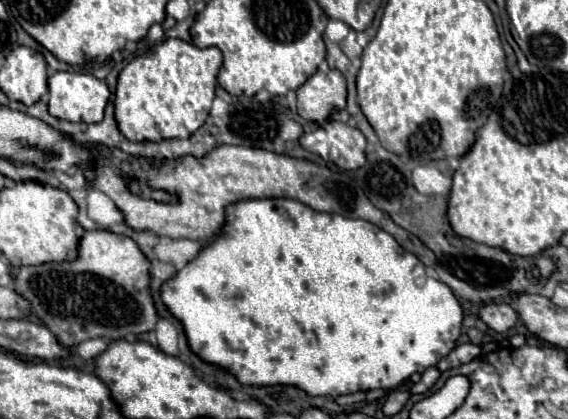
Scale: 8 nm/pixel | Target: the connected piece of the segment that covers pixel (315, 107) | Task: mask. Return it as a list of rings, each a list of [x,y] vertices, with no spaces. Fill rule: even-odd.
[[[326,61],[319,65],[317,73],[311,75],[303,87],[297,89],[297,111],[307,121],[315,121],[315,123],[325,121],[333,111],[345,109],[345,101],[347,101],[345,77],[341,75],[341,71],[331,69]]]

